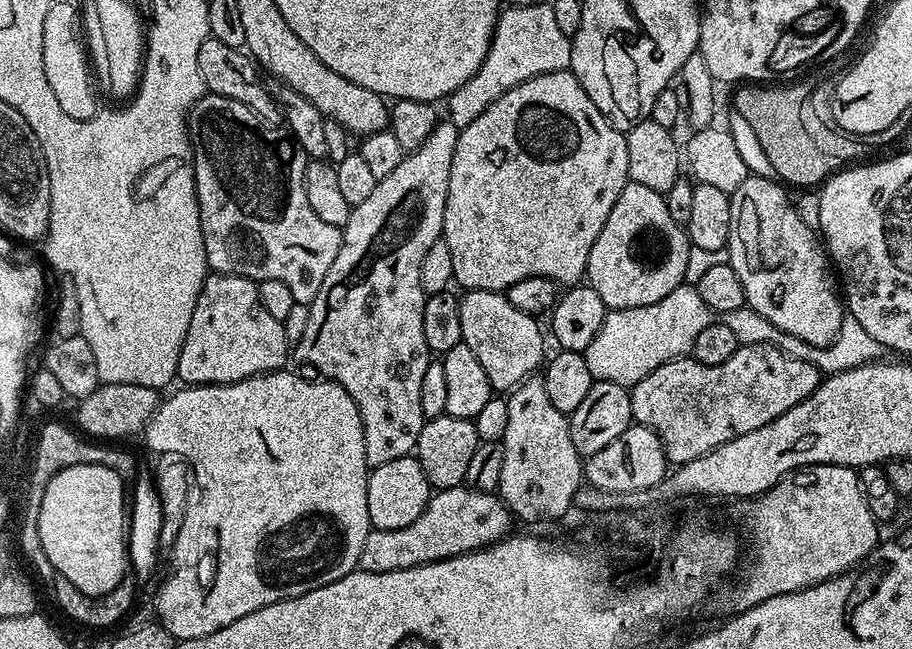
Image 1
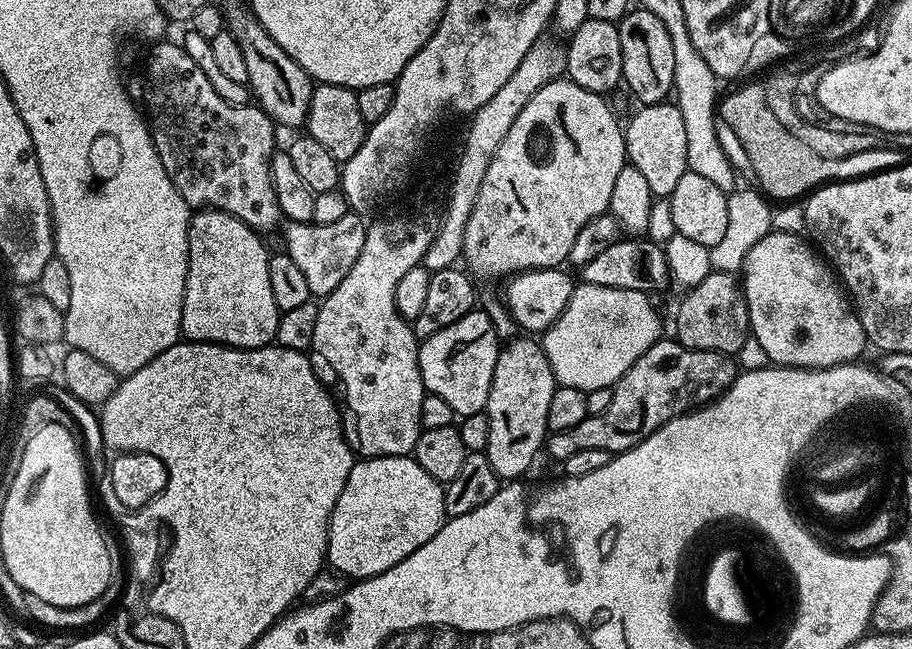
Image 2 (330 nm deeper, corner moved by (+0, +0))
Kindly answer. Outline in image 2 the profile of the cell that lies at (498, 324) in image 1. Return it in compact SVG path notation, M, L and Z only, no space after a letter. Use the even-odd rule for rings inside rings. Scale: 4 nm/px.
M513 338L503 345L492 366L490 394L486 411L490 422L490 442L484 455L488 457L494 474L501 482L516 482L528 472L532 459L541 455L549 435L546 413L550 411L550 398L558 387L543 343L536 338Z

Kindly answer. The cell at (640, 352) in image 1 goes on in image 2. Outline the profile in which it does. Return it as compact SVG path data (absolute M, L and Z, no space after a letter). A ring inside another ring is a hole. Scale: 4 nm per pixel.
M583 282L577 283L573 287L570 300L566 302L566 308L562 310L558 320L542 334L544 353L550 362L557 385L574 386L574 390L582 390L588 393L590 390L602 390L617 384L622 378L622 374L626 374L626 370L630 370L630 366L634 366L634 362L638 362L638 358L642 358L642 354L646 354L646 350L650 350L650 346L654 346L657 340L661 339L660 316L656 313L655 306L652 305L652 299L653 297L649 293L639 292L638 290L614 290L614 286L590 286Z

